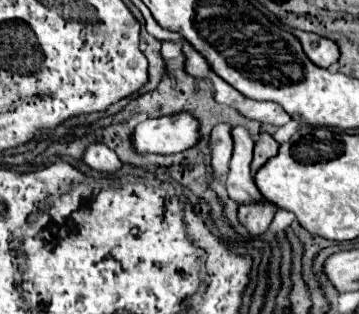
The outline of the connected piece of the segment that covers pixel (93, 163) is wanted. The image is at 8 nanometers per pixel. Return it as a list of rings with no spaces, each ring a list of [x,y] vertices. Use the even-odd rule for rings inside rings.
[[[92,144],[86,148],[84,154],[84,162],[96,170],[96,172],[104,172],[104,174],[114,174],[122,168],[122,162],[118,160],[116,152],[112,152],[108,146],[104,144]]]

